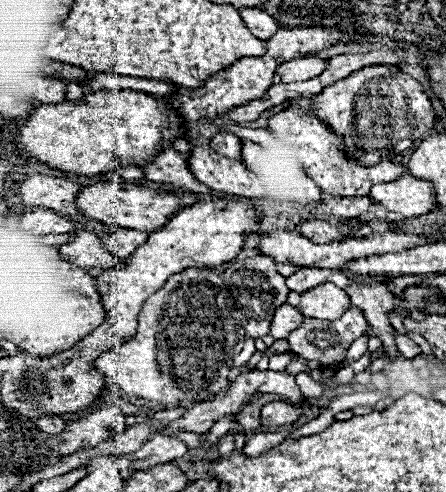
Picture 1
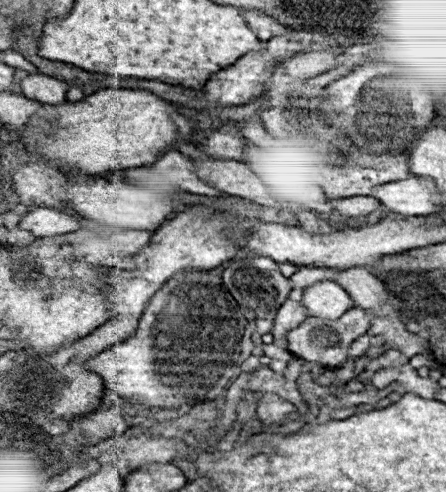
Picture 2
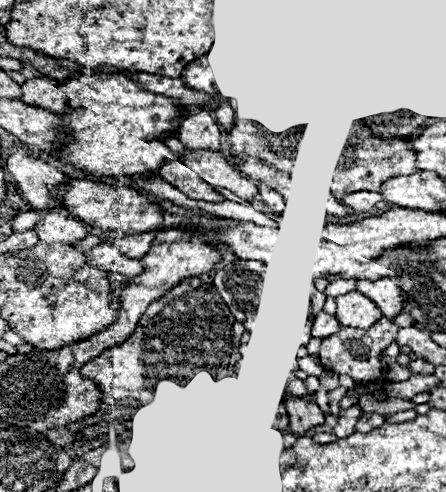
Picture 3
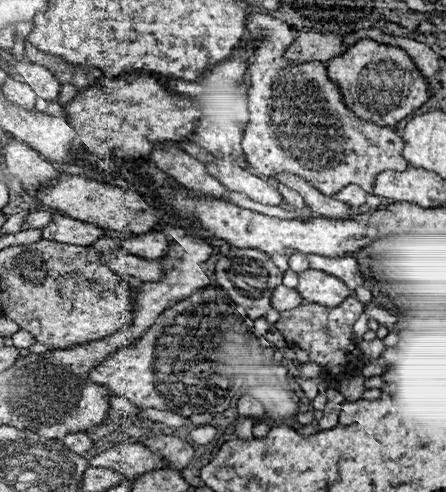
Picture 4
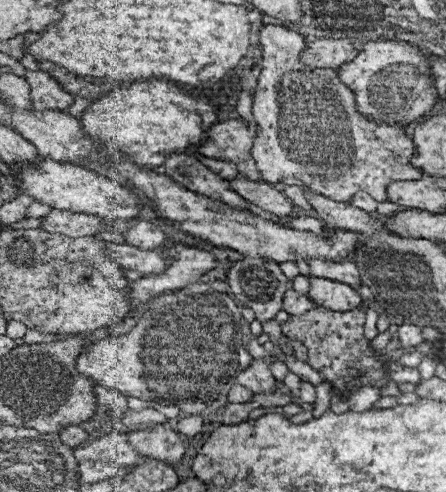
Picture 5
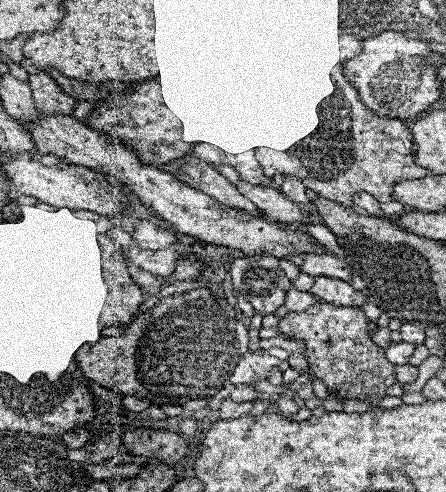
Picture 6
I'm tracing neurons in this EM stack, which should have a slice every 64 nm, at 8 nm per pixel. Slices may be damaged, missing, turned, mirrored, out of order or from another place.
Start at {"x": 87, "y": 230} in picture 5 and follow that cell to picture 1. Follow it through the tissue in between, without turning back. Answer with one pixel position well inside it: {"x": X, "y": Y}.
{"x": 44, "y": 222}

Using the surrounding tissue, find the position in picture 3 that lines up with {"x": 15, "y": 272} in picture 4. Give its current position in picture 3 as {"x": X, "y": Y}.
{"x": 12, "y": 271}

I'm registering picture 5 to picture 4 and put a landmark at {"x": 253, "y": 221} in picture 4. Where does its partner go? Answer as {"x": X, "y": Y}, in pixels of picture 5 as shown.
{"x": 262, "y": 229}

